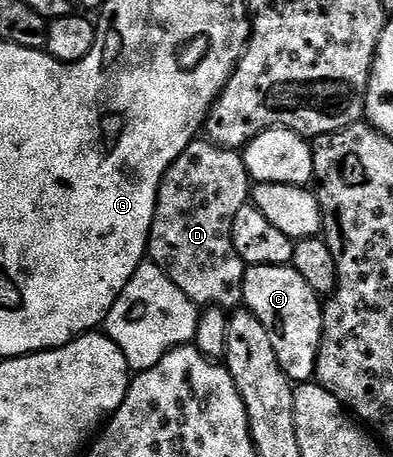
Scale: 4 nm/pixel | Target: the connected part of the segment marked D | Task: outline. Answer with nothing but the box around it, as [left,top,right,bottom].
[147,138,250,310]

